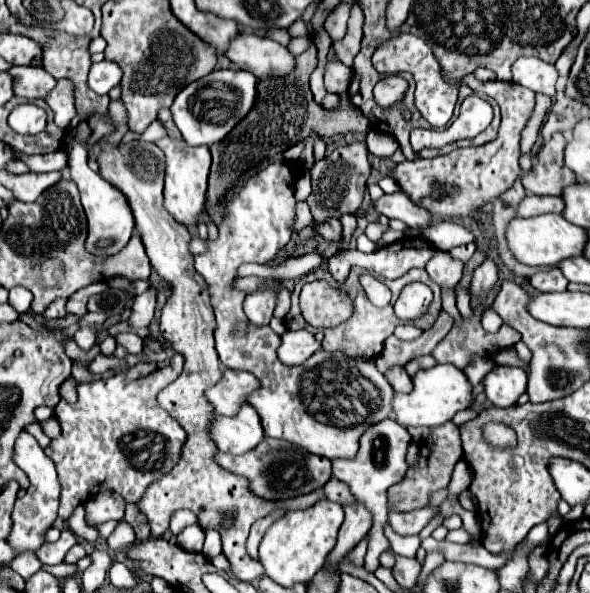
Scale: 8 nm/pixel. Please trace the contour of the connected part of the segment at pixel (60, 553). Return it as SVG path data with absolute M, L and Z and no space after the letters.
M63 530L61 532L61 538L53 544L43 544L39 550L37 550L37 558L41 560L41 564L61 564L65 554L69 552L69 548L77 544L77 538L71 530Z

